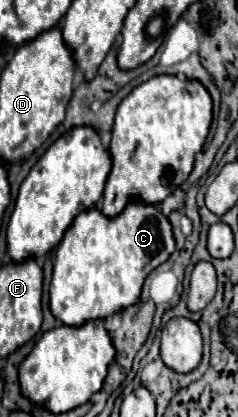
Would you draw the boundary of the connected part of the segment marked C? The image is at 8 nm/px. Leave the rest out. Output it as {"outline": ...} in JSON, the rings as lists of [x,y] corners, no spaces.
{"outline":[[[128,201],[122,213],[106,217],[100,209],[92,207],[82,211],[64,233],[54,255],[54,275],[50,285],[50,309],[52,315],[64,325],[82,325],[90,319],[104,319],[138,301],[142,283],[152,269],[162,265],[176,249],[172,225],[158,205]]]}

